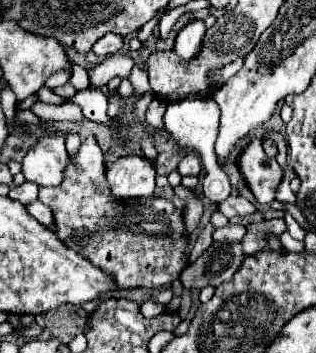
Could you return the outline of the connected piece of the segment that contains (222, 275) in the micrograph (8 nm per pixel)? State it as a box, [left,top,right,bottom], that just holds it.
[179,242,245,290]

